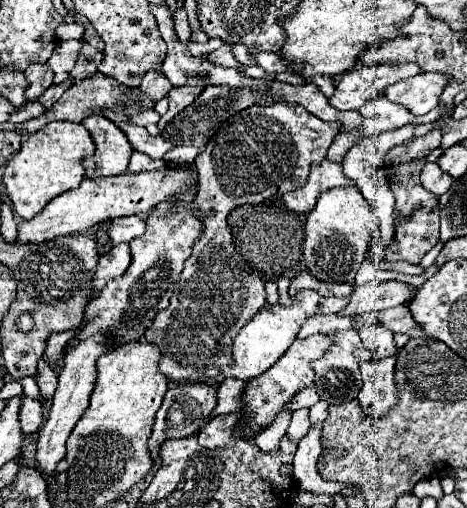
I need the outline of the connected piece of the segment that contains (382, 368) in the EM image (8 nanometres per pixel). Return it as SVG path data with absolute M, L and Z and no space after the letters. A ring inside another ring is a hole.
M388 357L388 361L368 361L362 363L364 387L358 395L358 401L364 413L376 421L388 415L390 409L398 405L398 389L394 383L394 367L396 357Z

